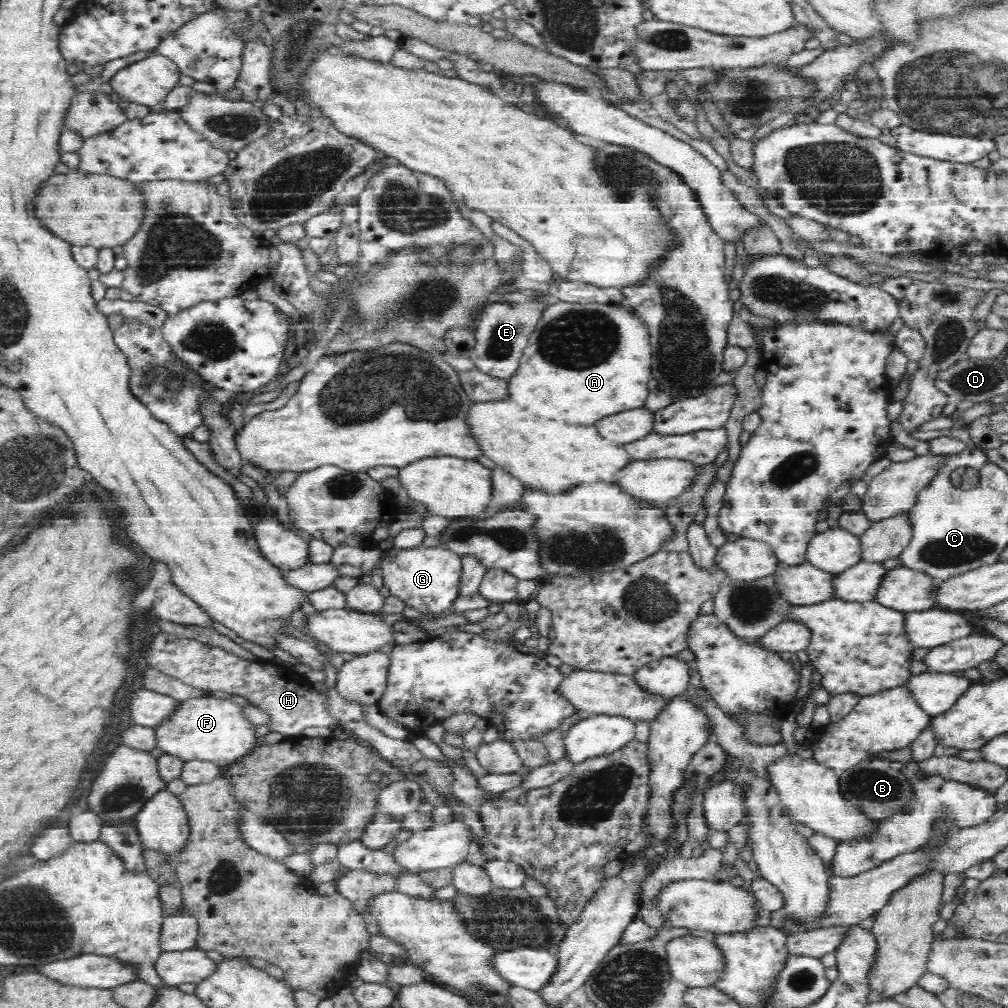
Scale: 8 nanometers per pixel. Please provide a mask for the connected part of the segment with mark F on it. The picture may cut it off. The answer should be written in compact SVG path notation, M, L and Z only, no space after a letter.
M206 696L189 699L183 702L183 708L168 722L158 726L159 746L166 754L172 754L186 760L206 760L216 764L228 766L248 757L262 740L258 736L258 726L252 724L252 720L246 714L246 708L240 706L231 698L218 698L218 696Z

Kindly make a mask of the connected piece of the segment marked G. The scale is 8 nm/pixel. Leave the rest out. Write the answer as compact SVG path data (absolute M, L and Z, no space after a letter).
M440 545L397 549L395 546L387 557L382 558L383 584L390 594L398 596L410 609L428 621L438 620L440 616L454 610L454 602L460 596L463 566L461 556Z

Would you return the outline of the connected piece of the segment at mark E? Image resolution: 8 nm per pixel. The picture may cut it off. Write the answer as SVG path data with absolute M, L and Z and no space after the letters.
M542 297L532 302L515 303L512 306L492 304L490 308L486 308L486 312L482 314L482 320L478 322L478 330L475 332L476 346L468 353L475 368L498 378L512 378L518 372L522 355L539 321L541 310L550 300L549 297Z

